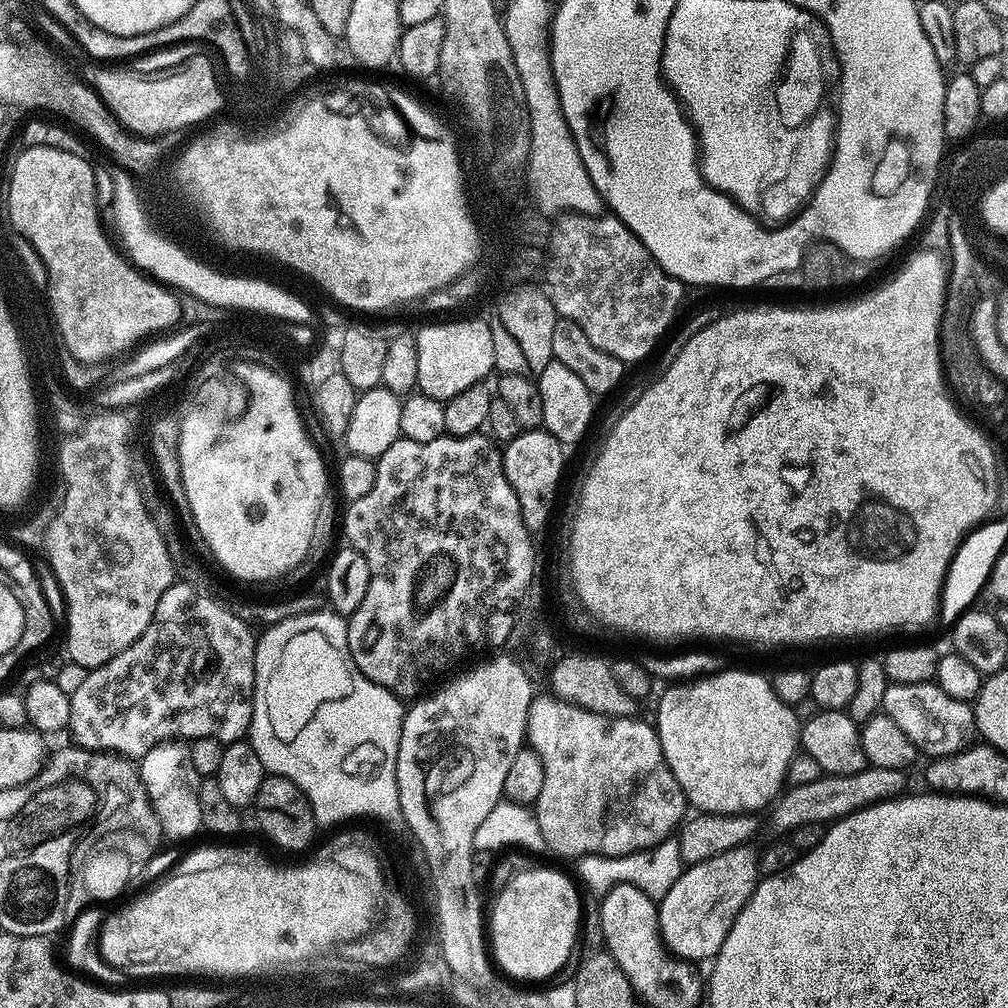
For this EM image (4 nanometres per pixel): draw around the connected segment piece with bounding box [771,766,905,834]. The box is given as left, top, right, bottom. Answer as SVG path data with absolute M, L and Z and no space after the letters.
M866 767L858 774L849 776L821 776L818 782L809 782L807 786L798 786L797 788L789 787L775 801L772 812L772 824L776 828L781 828L781 833L788 834L793 830L800 828L803 824L823 824L835 822L841 816L849 816L851 812L857 812L863 808L870 807L871 804L880 804L883 800L894 800L897 796L905 791L904 788L905 773L901 770L886 770L885 768Z

